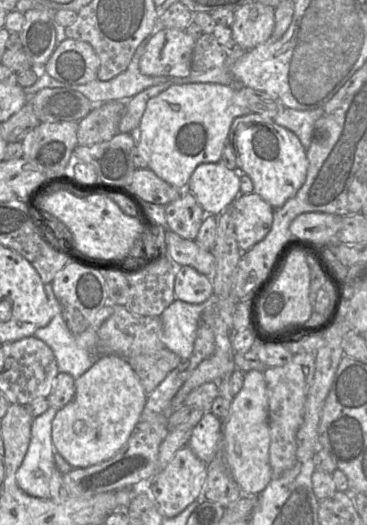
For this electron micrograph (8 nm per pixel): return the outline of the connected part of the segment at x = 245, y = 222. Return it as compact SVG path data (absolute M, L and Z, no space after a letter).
M240 193L230 208L238 246L246 252L268 234L275 209L256 193Z

